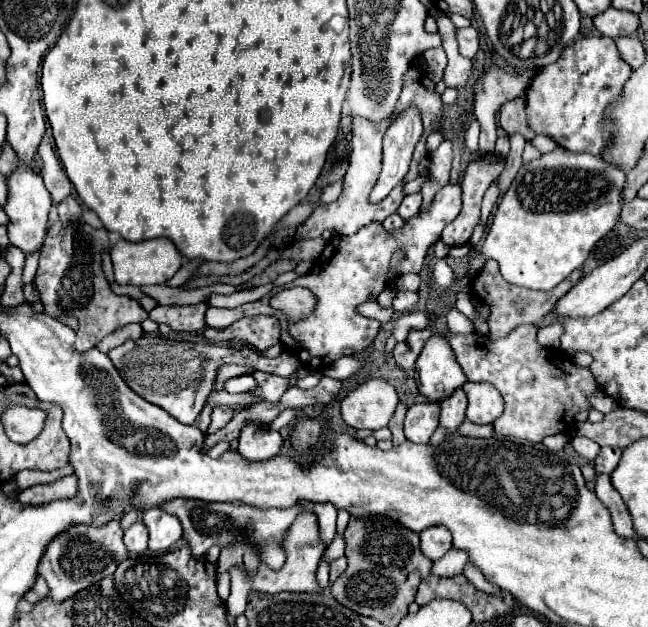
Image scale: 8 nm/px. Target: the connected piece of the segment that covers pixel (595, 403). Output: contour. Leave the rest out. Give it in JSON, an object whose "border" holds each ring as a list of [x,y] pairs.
{"border":[[[598,389],[598,391],[594,391],[594,395],[590,395],[590,405],[594,409],[598,409],[600,413],[608,413],[616,407],[616,401],[612,397],[608,397],[604,391]]]}

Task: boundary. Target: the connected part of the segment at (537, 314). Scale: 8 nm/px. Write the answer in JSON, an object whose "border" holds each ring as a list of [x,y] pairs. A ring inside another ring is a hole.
{"border":[[[490,259],[486,263],[484,271],[480,275],[476,275],[476,279],[472,281],[470,291],[472,291],[474,299],[490,303],[490,321],[488,321],[488,325],[490,325],[490,337],[492,339],[502,339],[504,335],[510,335],[510,331],[516,329],[518,325],[526,325],[526,323],[534,325],[534,319],[536,319],[536,323],[542,321],[554,309],[554,305],[558,303],[558,299],[562,295],[566,295],[578,283],[580,277],[582,277],[582,271],[576,269],[576,271],[572,271],[572,275],[568,275],[554,289],[550,289],[550,291],[532,291],[532,289],[510,285],[508,281],[504,281],[504,277],[498,271],[498,263]]]}

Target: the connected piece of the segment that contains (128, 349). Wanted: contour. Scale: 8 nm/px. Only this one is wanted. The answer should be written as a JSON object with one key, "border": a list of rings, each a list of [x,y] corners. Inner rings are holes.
{"border":[[[142,335],[140,339],[130,339],[122,343],[120,347],[112,349],[108,353],[114,367],[118,369],[120,377],[128,383],[132,391],[136,391],[142,399],[162,407],[172,417],[176,417],[180,423],[194,425],[202,407],[206,405],[208,395],[214,391],[216,373],[224,363],[234,365],[252,365],[252,351],[248,349],[248,359],[242,351],[236,351],[232,347],[218,347],[218,345],[206,345],[202,349],[184,349],[182,341],[166,339],[160,335]]]}

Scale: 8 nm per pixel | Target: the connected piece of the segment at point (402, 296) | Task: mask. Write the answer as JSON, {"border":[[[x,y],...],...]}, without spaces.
{"border":[[[396,291],[396,297],[394,297],[394,311],[396,313],[406,313],[410,309],[416,307],[416,301],[418,301],[418,295],[412,293],[412,291]]]}

